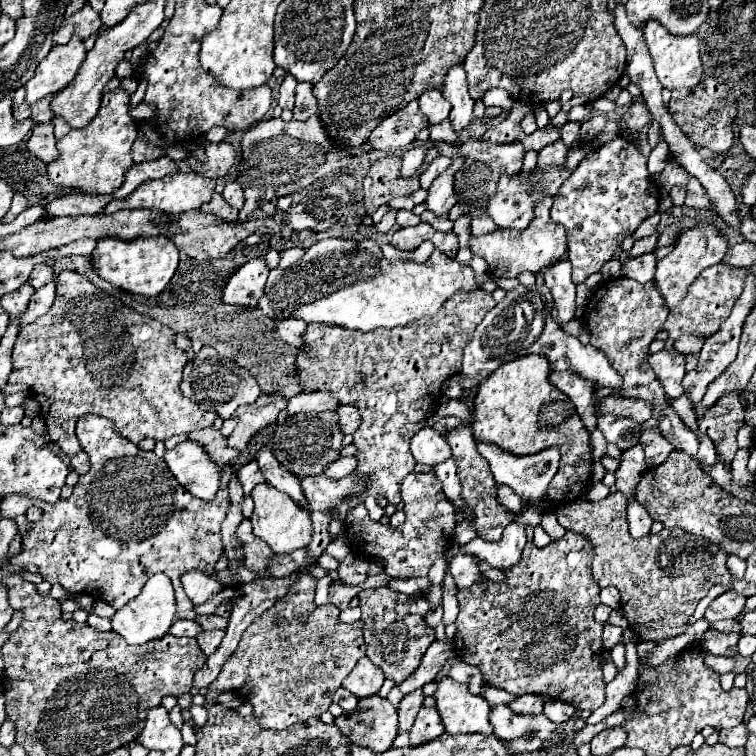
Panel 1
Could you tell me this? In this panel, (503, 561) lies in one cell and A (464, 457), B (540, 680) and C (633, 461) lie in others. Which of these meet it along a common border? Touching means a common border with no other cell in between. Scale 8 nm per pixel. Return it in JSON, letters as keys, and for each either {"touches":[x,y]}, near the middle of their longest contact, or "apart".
{"A":{"touches":[498,539]},"B":{"touches":[519,560]},"C":"apart"}

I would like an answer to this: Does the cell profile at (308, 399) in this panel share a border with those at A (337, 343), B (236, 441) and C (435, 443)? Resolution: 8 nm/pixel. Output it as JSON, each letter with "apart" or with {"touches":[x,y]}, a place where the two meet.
{"A":{"touches":[323,391]},"B":{"touches":[285,405]},"C":"apart"}

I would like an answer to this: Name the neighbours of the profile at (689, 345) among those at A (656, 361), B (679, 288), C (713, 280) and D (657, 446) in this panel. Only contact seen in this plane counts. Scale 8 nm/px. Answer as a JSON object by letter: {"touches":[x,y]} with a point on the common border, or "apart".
{"A":{"touches":[683,357]},"B":"apart","C":{"touches":[690,334]},"D":"apart"}

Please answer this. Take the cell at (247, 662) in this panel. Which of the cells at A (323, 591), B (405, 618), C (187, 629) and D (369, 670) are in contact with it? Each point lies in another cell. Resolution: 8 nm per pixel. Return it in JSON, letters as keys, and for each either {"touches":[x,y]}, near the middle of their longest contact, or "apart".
{"A":{"touches":[314,597]},"B":{"touches":[363,636]},"C":"apart","D":{"touches":[351,670]}}

